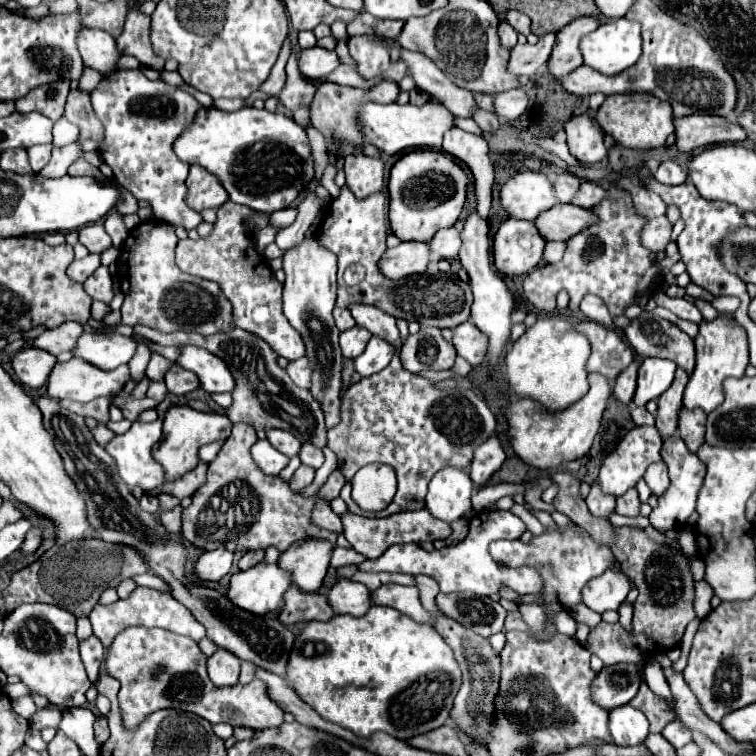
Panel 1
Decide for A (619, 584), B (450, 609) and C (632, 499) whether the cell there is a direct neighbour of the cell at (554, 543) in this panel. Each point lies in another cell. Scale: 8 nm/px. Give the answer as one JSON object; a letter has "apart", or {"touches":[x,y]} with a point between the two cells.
{"A":{"touches":[590,580]},"B":{"touches":[504,621]},"C":"apart"}

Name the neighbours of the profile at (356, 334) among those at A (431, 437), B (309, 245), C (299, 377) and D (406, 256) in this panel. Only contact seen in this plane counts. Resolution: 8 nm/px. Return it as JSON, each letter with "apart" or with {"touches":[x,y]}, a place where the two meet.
{"A":{"touches":[364,329]},"B":{"touches":[339,346]},"C":"apart","D":"apart"}

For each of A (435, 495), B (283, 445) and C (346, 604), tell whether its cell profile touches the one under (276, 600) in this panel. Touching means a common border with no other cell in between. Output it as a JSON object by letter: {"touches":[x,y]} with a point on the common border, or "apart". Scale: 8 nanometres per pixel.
{"A":"apart","B":"apart","C":"apart"}

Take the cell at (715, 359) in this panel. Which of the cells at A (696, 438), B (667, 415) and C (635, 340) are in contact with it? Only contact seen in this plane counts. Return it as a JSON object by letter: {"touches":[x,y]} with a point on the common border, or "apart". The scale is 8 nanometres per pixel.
{"A":{"touches":[695,409]},"B":{"touches":[683,391]},"C":{"touches":[695,356]}}

